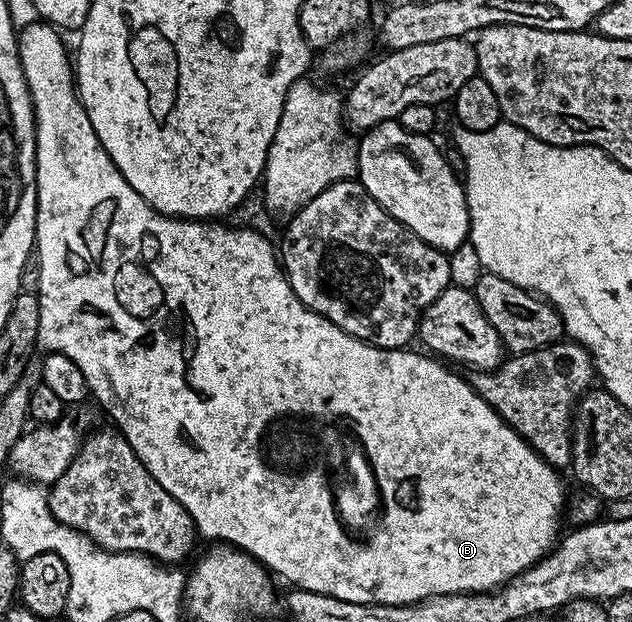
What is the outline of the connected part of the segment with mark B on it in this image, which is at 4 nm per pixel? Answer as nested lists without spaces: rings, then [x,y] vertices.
[[[40,19],[18,33],[20,62],[36,116],[34,255],[40,261],[40,326],[36,344],[41,350],[61,353],[78,363],[89,394],[96,396],[95,404],[112,416],[111,424],[134,447],[146,471],[182,503],[196,525],[197,534],[201,538],[209,537],[209,542],[232,545],[249,553],[269,573],[277,578],[285,577],[296,589],[363,605],[413,605],[415,601],[447,593],[495,591],[551,553],[561,532],[560,517],[562,521],[566,509],[561,474],[551,469],[473,391],[465,378],[463,381],[458,374],[451,373],[449,366],[435,356],[408,353],[412,351],[407,348],[379,349],[310,311],[294,295],[277,246],[275,249],[262,234],[252,229],[231,229],[212,219],[168,217],[150,207],[126,183],[122,171],[118,171],[102,147],[76,91],[70,49],[60,37],[63,37],[61,30]]]

